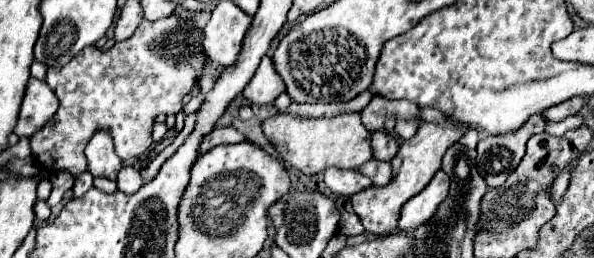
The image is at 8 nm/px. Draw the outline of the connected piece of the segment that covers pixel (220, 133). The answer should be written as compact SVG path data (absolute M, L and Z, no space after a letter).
M231 126L217 128L209 136L205 136L205 140L201 142L201 152L197 154L197 158L201 158L205 152L209 152L211 148L215 148L217 144L235 144L235 142L241 142L241 140L245 140L245 138L235 128L231 128Z

